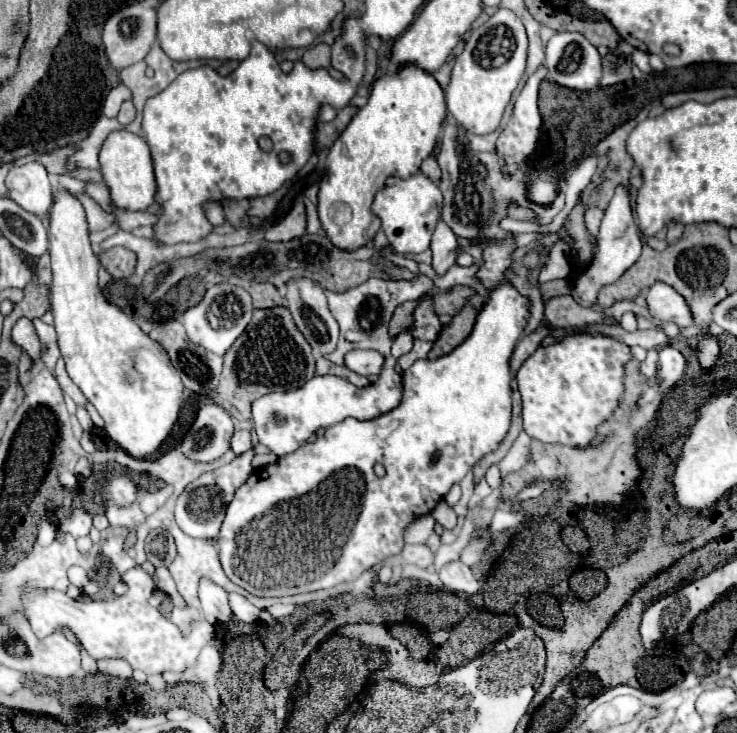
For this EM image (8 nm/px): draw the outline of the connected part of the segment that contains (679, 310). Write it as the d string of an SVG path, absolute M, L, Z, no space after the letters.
M656 282L646 296L646 304L648 304L648 312L650 316L660 322L674 322L680 328L692 326L692 314L688 310L688 304L684 302L684 298L680 294L676 294L676 290L672 290L672 286L664 284L664 282Z

